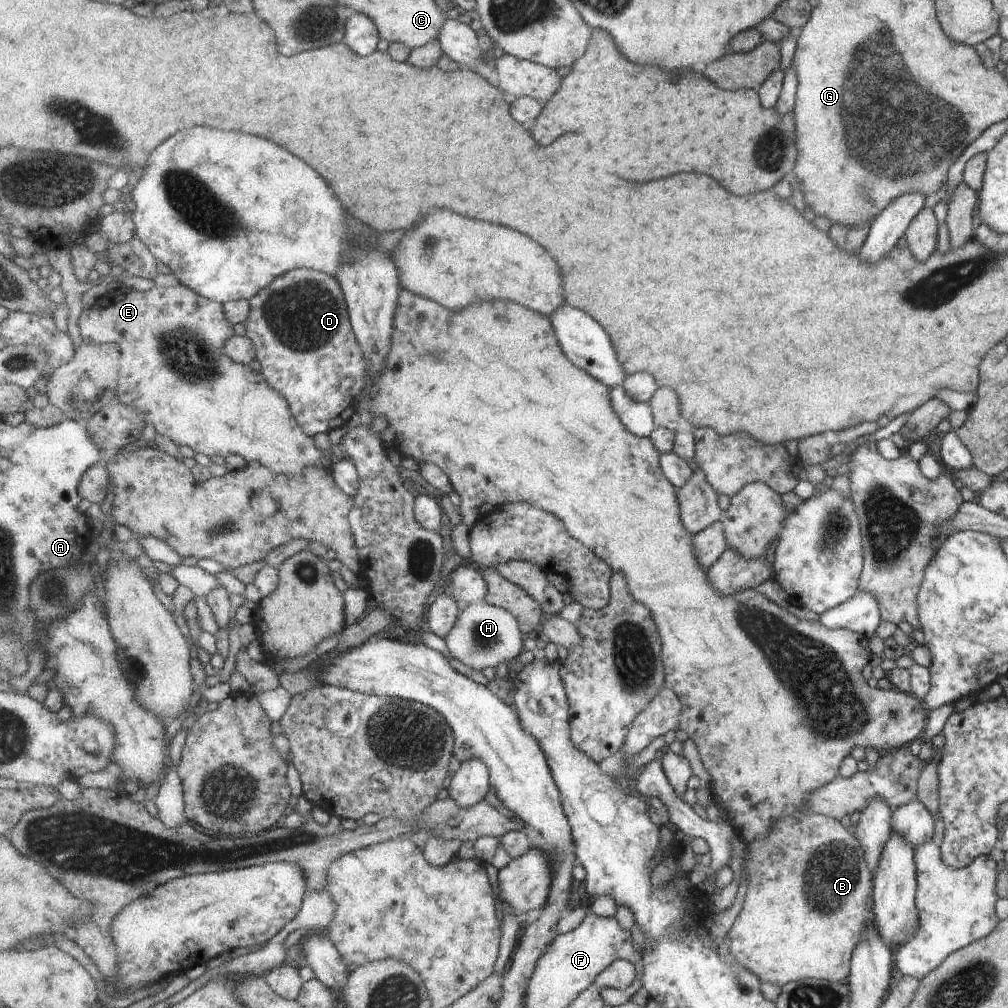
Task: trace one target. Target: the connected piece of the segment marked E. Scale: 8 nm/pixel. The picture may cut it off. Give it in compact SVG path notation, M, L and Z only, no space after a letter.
M184 285L173 286L169 288L162 288L155 286L152 289L141 292L134 289L115 289L108 294L94 301L93 305L86 307L78 324L80 327L80 334L82 339L91 344L121 344L123 350L123 358L125 358L125 366L121 372L120 385L117 386L117 401L135 408L138 413L141 413L147 425L152 425L157 434L171 438L177 445L186 445L190 447L195 453L202 453L206 457L213 458L213 456L220 456L225 459L230 454L236 454L242 457L246 463L256 462L266 468L269 468L275 475L296 476L303 473L306 469L321 469L327 467L327 458L325 454L315 444L315 438L304 433L301 425L295 419L291 411L289 402L276 389L270 386L270 383L261 374L261 372L254 372L247 365L234 362L230 357L227 357L223 352L224 344L230 341L233 334L233 325L226 319L224 312L224 305L218 301L210 300L205 296L199 295L191 288L186 288Z

